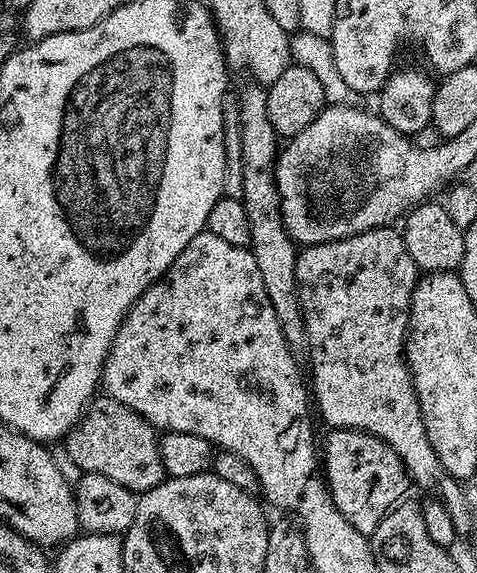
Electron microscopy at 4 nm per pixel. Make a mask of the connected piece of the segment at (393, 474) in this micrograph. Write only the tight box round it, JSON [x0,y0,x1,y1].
[322,429,410,535]

